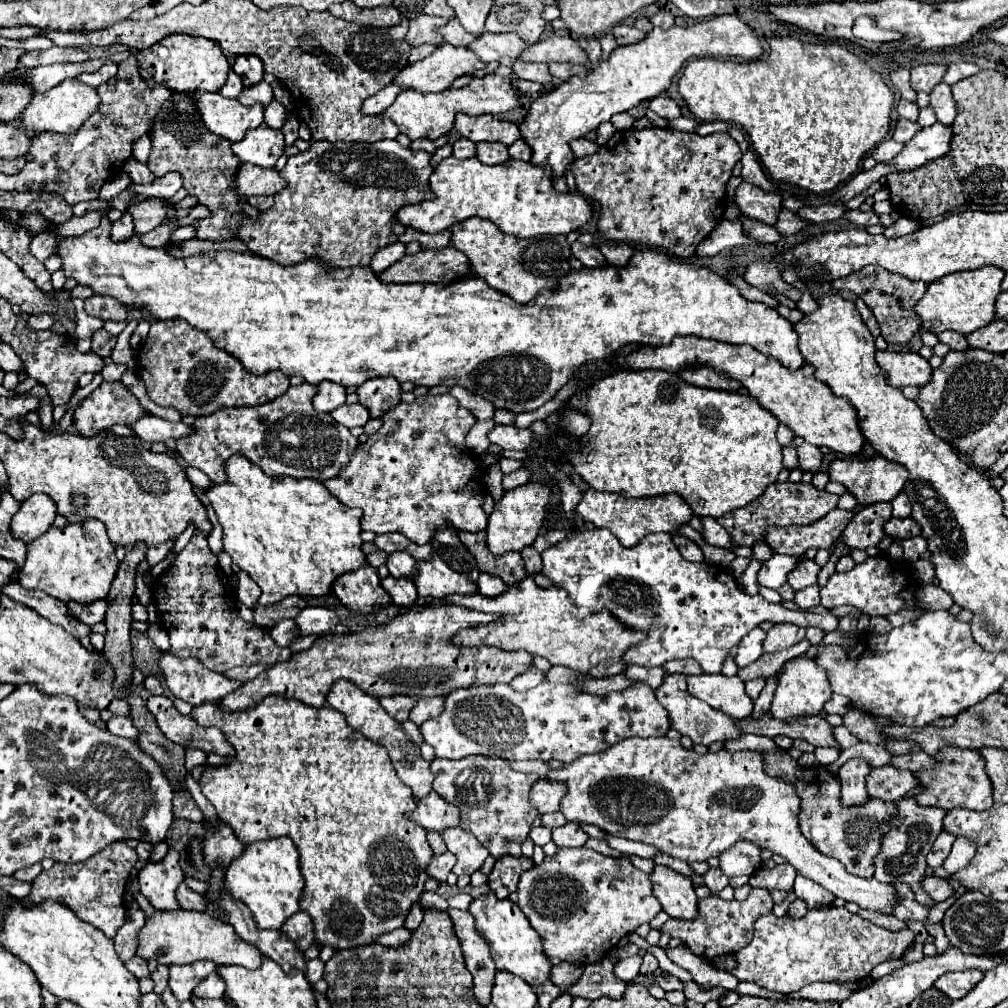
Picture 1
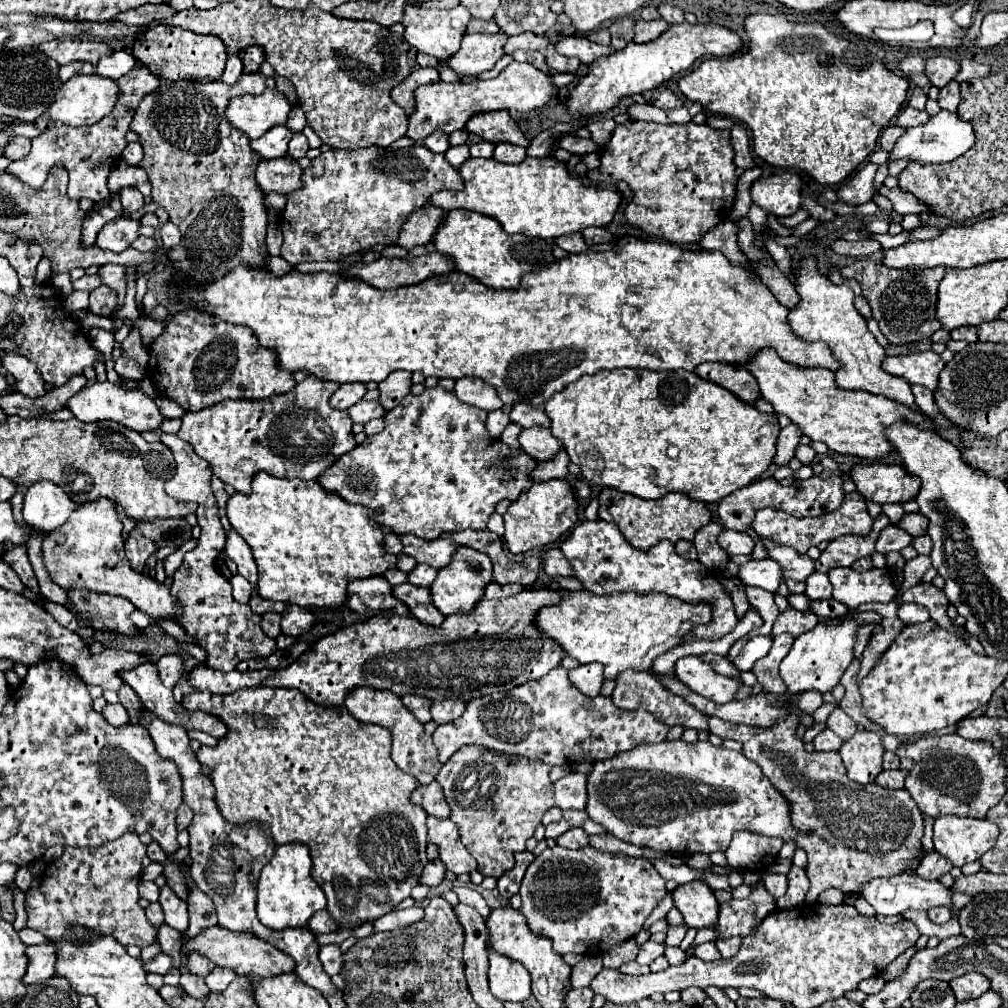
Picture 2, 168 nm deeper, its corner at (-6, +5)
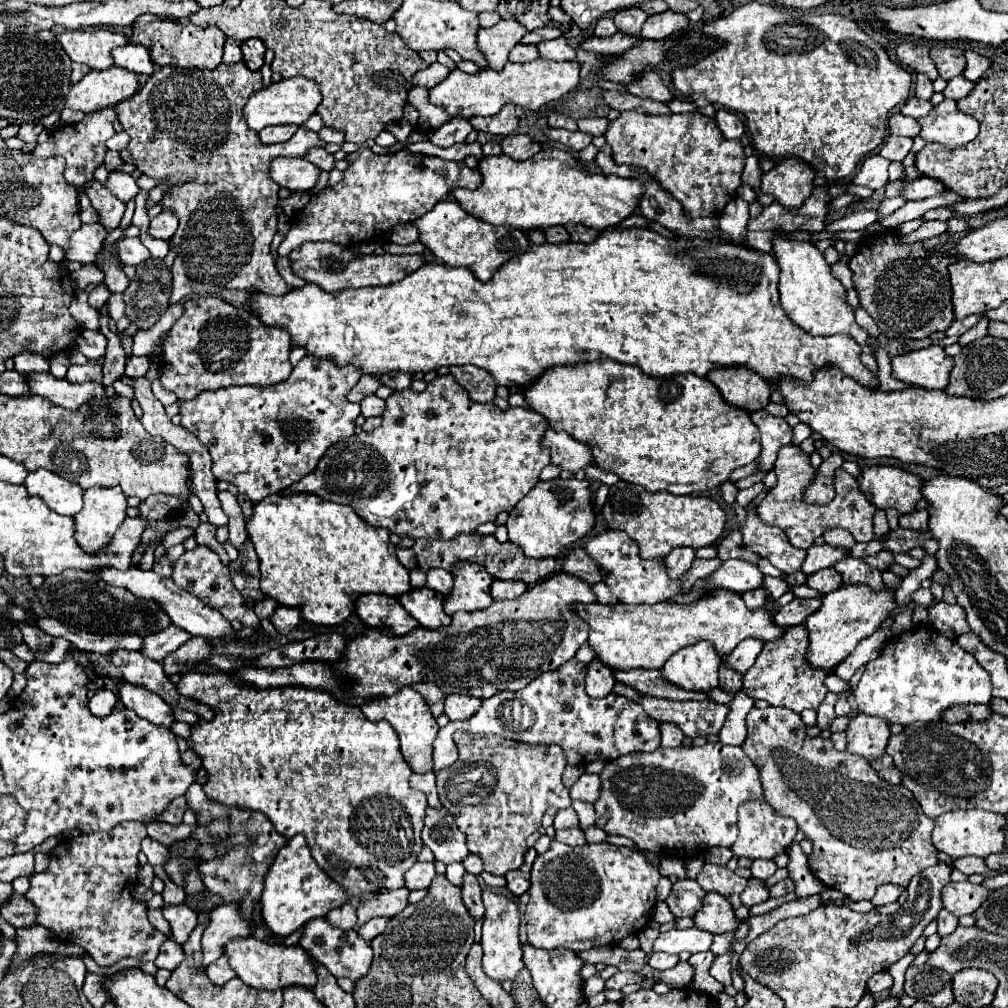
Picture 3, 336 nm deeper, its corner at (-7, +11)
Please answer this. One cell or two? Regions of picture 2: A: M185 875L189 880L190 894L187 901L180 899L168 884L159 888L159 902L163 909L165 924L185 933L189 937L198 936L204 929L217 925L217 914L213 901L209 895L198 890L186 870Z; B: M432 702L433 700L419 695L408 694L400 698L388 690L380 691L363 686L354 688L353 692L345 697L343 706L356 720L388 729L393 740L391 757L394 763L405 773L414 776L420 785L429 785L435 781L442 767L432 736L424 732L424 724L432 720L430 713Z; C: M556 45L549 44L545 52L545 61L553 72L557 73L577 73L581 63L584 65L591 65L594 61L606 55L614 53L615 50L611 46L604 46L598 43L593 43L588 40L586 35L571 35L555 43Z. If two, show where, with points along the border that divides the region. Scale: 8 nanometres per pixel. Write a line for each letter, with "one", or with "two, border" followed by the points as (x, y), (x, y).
A: two, border (187, 901), (188, 924), (185, 932)
B: two, border (401, 698), (403, 705), (423, 724)
C: two, border (553, 45), (552, 47), (558, 53), (574, 56), (581, 62)

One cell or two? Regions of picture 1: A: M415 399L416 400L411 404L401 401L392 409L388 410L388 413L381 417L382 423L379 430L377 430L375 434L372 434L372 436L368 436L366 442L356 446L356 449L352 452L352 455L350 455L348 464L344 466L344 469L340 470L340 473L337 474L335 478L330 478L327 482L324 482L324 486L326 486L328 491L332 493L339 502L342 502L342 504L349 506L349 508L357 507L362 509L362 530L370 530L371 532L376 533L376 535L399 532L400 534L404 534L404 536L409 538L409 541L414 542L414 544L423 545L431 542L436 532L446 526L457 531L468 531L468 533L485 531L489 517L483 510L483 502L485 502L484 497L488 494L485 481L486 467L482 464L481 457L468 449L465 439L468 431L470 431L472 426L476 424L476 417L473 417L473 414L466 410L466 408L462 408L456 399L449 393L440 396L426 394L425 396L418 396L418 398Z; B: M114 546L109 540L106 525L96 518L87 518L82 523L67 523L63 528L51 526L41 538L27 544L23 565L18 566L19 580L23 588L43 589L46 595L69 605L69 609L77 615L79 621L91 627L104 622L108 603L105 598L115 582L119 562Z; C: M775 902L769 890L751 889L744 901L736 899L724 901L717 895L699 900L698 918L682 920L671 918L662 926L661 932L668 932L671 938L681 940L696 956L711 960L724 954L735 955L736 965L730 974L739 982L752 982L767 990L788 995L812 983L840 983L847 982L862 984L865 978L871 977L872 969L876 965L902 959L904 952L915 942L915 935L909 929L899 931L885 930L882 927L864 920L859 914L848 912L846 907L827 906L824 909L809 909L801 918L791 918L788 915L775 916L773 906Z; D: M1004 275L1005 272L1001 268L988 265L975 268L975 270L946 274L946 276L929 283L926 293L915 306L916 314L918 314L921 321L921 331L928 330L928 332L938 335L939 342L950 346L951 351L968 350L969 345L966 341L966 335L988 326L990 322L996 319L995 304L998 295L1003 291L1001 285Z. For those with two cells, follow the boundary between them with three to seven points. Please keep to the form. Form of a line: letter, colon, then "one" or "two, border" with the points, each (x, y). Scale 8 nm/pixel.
A: one
B: two, border (104, 599), (96, 599), (90, 603), (70, 602), (68, 604)
C: two, border (772, 913), (763, 914), (753, 924), (753, 933), (750, 941), (734, 954)
D: two, border (938, 335), (944, 330), (952, 330), (965, 336)

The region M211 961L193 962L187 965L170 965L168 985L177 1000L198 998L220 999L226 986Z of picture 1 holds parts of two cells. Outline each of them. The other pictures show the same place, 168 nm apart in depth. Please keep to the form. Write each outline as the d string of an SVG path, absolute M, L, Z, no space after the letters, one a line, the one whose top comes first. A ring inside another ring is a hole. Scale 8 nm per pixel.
M211 961L193 962L187 965L170 965L168 985L177 1000L190 1000L193 990L199 982L204 981L217 966Z
M213 971L204 981L196 985L193 990L193 995L198 998L220 999L224 997L226 986L224 980L218 974L218 971Z

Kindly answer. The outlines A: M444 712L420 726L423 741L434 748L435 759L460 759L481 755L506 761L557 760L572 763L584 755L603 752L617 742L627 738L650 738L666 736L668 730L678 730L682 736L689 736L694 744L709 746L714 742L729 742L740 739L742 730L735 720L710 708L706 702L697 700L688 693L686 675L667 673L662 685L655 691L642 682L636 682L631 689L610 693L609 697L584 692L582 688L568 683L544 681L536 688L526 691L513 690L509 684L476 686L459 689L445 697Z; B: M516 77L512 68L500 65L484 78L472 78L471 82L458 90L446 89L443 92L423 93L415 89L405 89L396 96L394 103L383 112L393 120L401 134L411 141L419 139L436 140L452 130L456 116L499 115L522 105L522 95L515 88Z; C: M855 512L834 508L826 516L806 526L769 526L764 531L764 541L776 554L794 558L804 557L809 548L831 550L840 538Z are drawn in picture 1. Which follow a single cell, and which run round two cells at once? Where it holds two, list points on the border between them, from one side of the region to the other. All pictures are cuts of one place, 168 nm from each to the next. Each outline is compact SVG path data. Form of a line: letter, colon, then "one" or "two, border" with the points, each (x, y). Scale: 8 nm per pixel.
A: two, border (655, 691), (654, 695), (667, 712), (667, 718), (671, 727)
B: one
C: one

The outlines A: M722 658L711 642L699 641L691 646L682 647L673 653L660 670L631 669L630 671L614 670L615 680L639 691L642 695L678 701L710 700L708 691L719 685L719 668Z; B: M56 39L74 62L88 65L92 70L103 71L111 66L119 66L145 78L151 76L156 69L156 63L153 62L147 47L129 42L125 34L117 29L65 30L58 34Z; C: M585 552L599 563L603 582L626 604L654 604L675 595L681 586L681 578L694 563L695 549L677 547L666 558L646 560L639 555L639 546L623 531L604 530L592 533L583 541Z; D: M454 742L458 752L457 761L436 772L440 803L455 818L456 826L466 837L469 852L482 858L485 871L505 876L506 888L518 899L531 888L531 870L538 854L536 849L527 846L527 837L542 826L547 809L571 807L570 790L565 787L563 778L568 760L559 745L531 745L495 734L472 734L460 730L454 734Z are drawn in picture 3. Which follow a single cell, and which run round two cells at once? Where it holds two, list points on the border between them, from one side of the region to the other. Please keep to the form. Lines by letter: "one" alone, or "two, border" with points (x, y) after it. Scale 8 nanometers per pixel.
A: two, border (660, 670), (660, 675), (666, 681), (681, 686), (686, 690), (697, 690), (706, 694)
B: two, border (128, 40), (124, 45), (118, 46), (111, 53), (115, 65)
C: two, border (664, 558), (663, 563), (666, 573), (672, 579), (680, 578)
D: two, border (529, 847), (524, 852), (523, 862), (516, 868), (509, 870), (505, 875)

